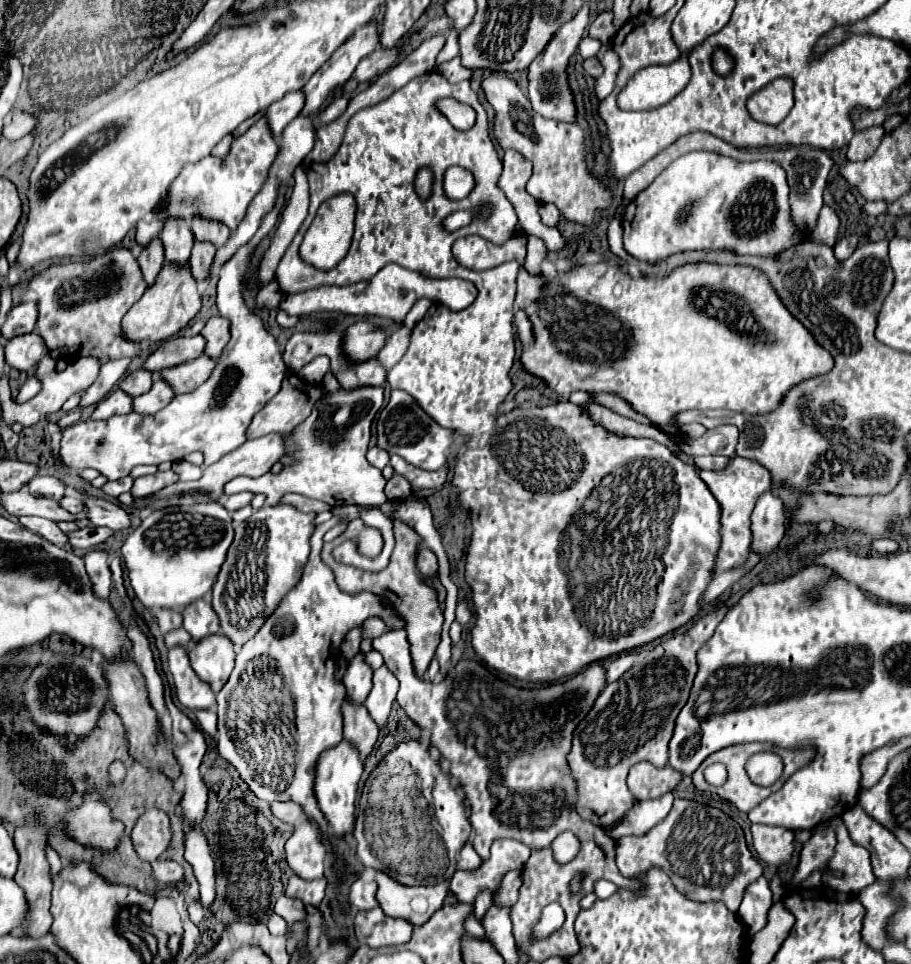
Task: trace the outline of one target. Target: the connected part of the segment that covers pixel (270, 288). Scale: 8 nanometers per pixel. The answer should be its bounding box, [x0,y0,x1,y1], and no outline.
[256,280,282,308]

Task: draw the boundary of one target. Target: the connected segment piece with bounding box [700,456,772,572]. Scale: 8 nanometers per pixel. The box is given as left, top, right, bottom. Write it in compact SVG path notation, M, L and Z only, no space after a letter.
M732 456L732 462L724 470L720 470L720 472L702 470L700 478L708 484L710 492L714 494L714 498L722 506L722 528L720 528L722 546L720 546L714 570L716 572L724 572L724 570L730 570L732 566L740 564L744 558L748 558L748 550L750 550L750 542L752 542L750 516L752 516L752 510L756 506L758 496L770 490L772 476L758 462L752 462L750 458Z

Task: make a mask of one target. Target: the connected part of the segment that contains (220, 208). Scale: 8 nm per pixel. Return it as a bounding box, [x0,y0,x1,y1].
[166,116,278,230]

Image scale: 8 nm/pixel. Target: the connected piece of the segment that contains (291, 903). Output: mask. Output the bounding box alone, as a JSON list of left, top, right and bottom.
[274,896,306,926]

